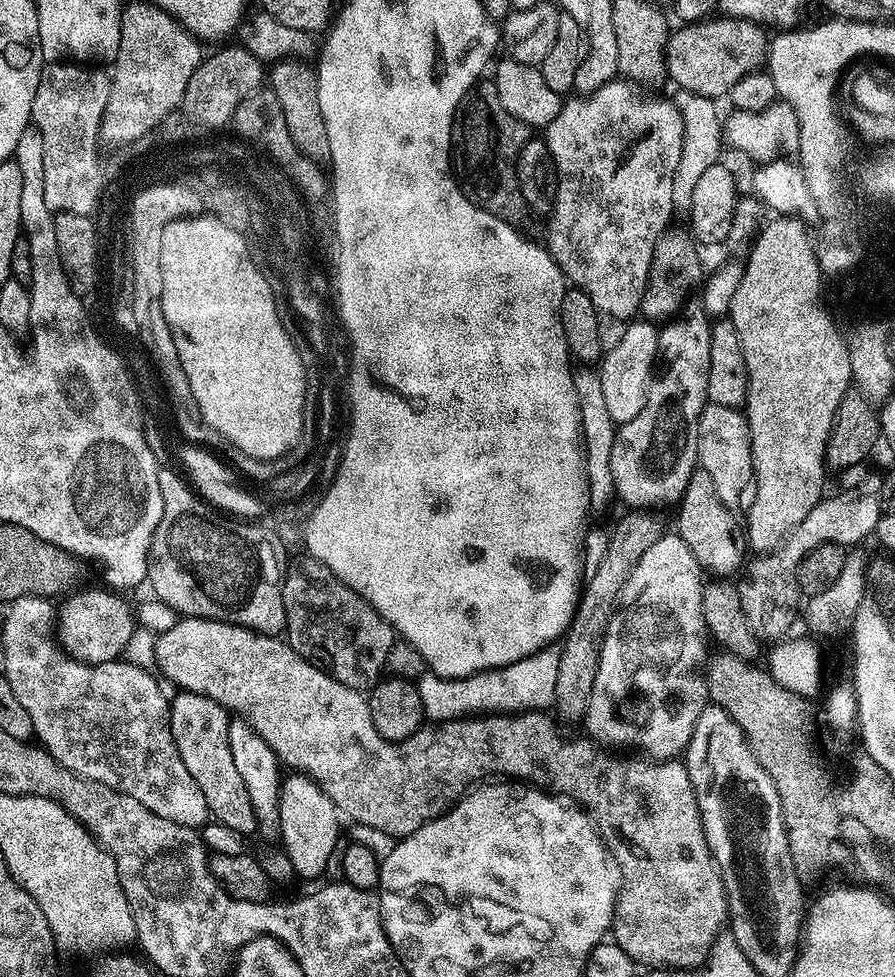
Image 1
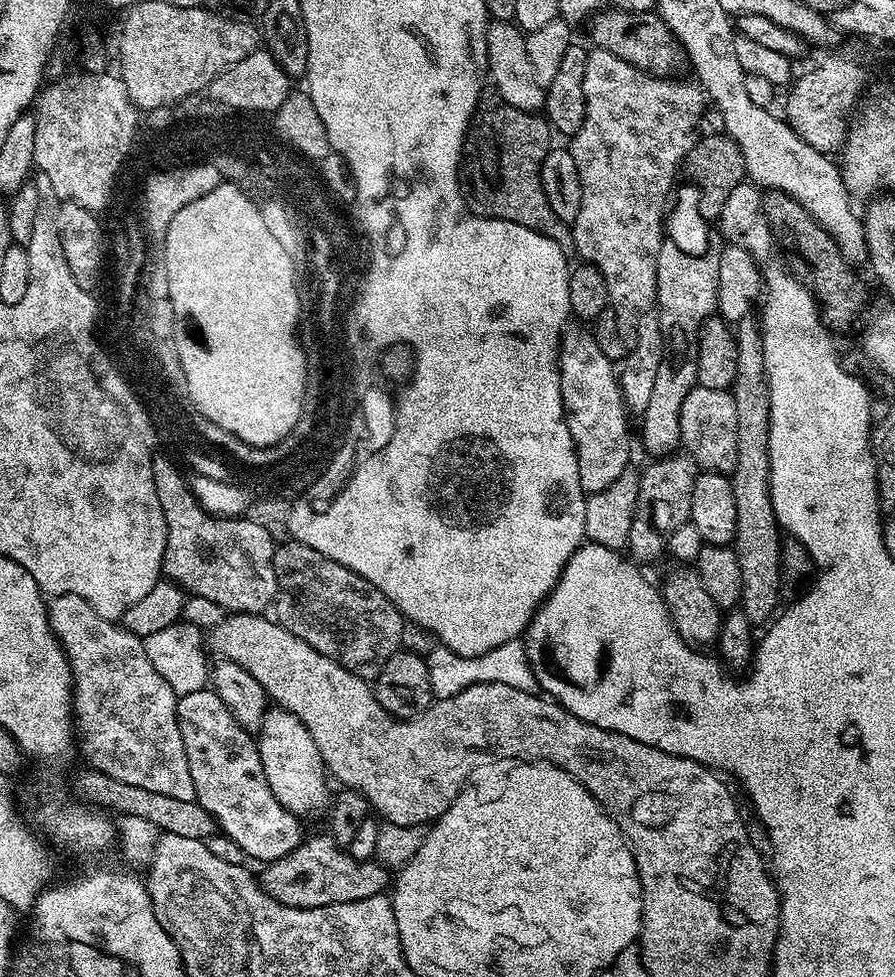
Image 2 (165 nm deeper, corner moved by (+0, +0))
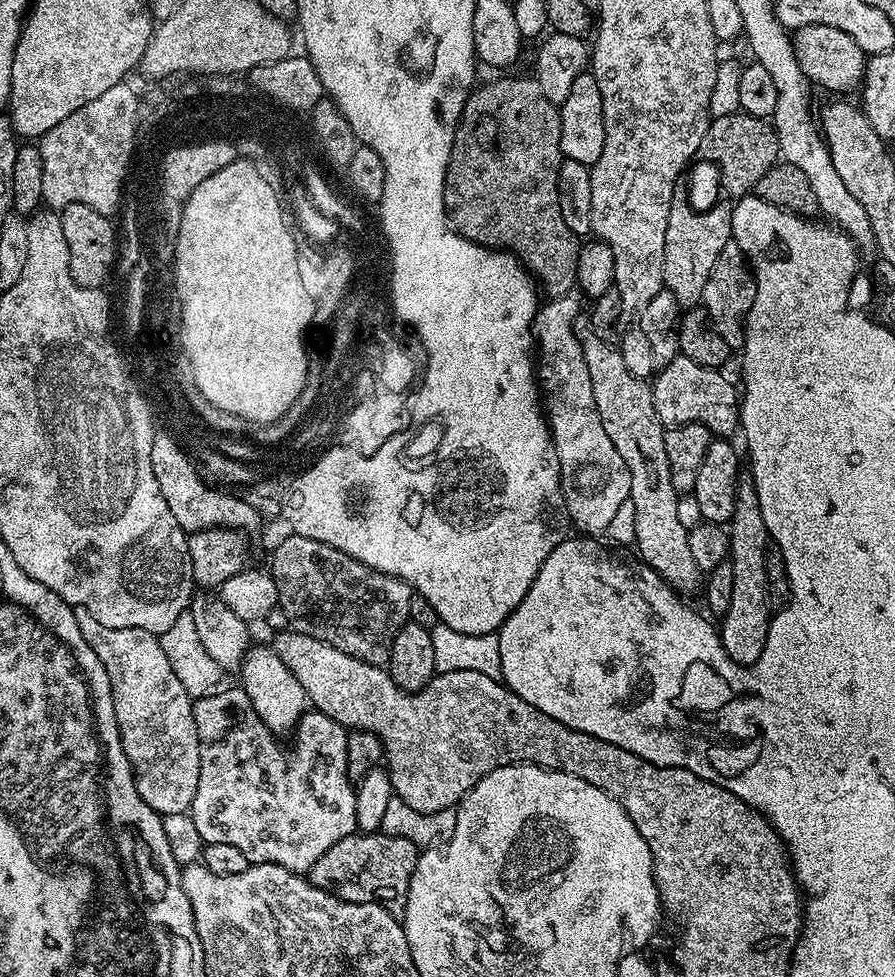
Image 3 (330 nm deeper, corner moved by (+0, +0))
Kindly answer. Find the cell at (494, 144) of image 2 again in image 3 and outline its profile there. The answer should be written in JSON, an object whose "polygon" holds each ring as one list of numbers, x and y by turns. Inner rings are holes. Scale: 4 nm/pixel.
{"polygon":[[512,74,501,75,504,76,501,80,492,80,489,84,482,85,483,83,481,83,468,97,464,112,460,116,460,122,456,126,456,137,452,143,452,153,444,179,442,212,443,215,448,217,449,224,459,236,464,236,470,242,482,244,486,248,515,254,520,263,539,281,543,291,544,288,548,291,547,295,549,297,567,296,576,288,576,271,578,270,578,254,580,253,581,241,572,233,570,226,566,226,566,222,562,218,562,206,558,206,558,170,562,159,560,150,560,109,550,102,550,98,546,98,546,94,542,94,542,86,538,86,538,82,531,75,508,75]]}

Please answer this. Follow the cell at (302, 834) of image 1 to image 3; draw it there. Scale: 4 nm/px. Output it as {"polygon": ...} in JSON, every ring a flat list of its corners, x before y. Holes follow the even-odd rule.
{"polygon":[[264,644,249,647,244,656,244,661,240,663,238,675,241,676,242,687,246,698,250,698,250,706,254,706,254,714,262,718,262,722,274,734,288,732,293,727,299,725,301,716,309,707,306,690,302,690,302,682,294,678,294,674,289,670,282,658,278,658,275,647]]}

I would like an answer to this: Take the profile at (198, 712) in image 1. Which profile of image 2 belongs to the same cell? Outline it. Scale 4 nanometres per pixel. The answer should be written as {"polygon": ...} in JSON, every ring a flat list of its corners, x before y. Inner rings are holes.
{"polygon":[[206,687,194,690,194,694,179,697,176,701,176,717,186,750,186,762,190,766,190,778,194,778,195,801,213,816,217,829,232,839,243,850,245,857,252,859,253,856,259,862,277,860,298,847,306,836,306,831,300,825,303,824,301,817,286,810,286,806,274,798,262,770,257,737,237,722,219,694,213,692,211,687]]}

